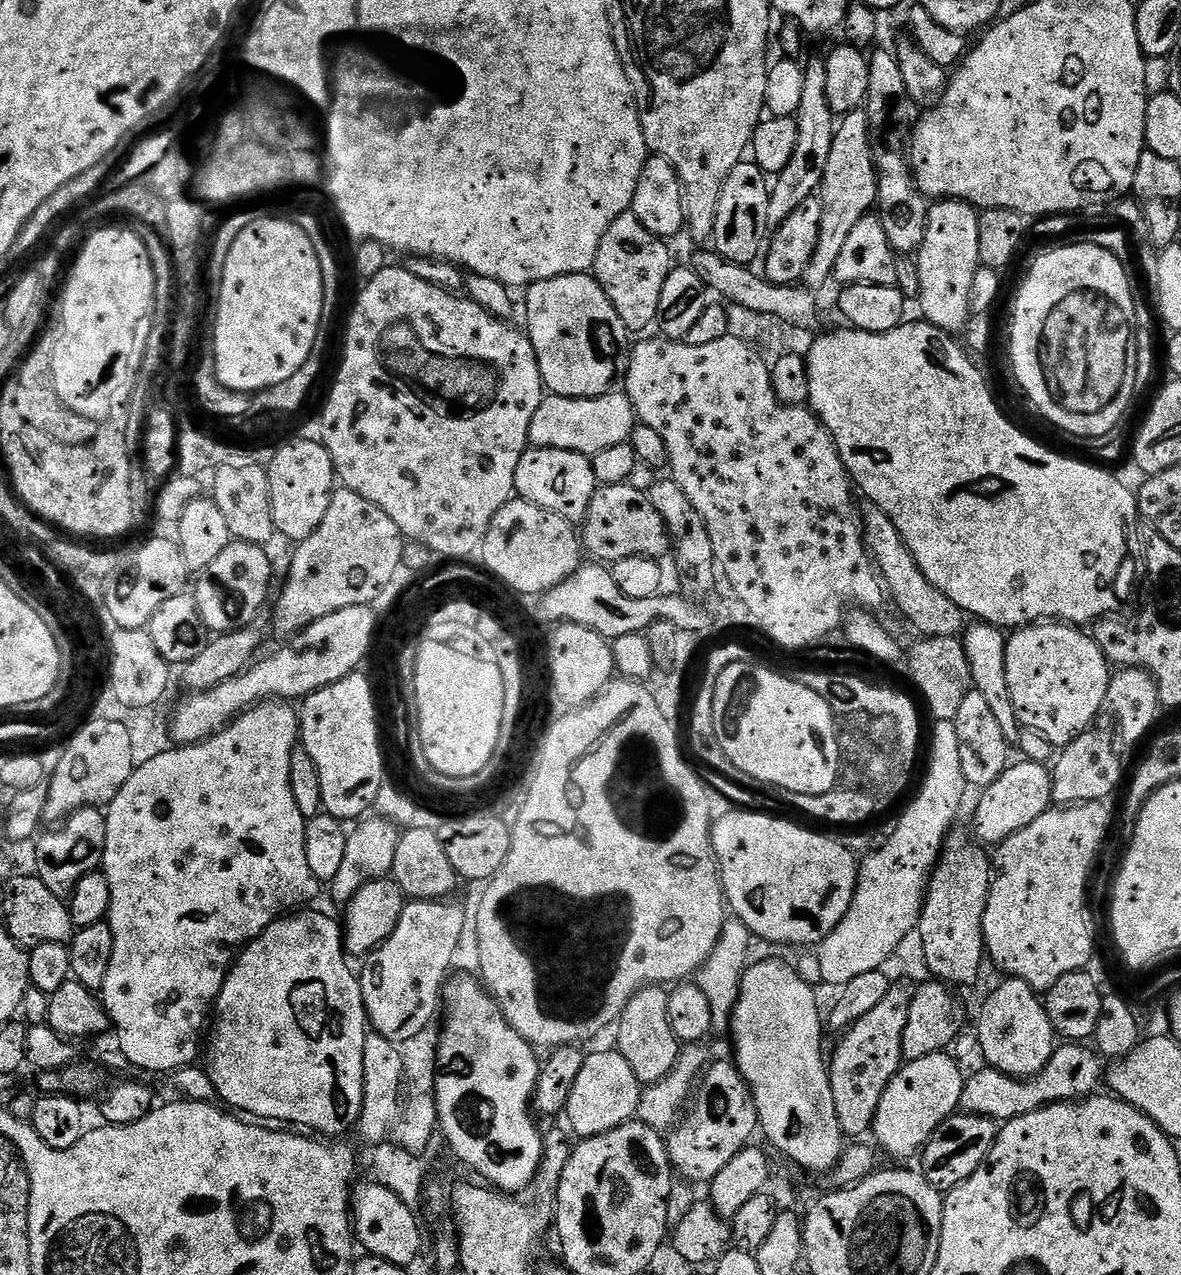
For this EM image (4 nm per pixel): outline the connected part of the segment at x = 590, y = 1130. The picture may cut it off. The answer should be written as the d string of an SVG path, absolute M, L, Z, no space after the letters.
M618 1050L612 1052L596 1052L585 1055L584 1065L574 1082L574 1090L570 1092L570 1102L566 1109L566 1117L577 1132L577 1137L587 1138L606 1134L618 1126L628 1123L639 1113L640 1093L642 1085L634 1078L634 1070L630 1070L630 1062L622 1058Z

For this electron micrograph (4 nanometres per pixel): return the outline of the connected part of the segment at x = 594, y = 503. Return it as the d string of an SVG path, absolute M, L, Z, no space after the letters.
M628 483L597 487L582 521L582 548L585 553L593 552L596 555L593 557L600 562L615 562L635 556L664 558L668 552L668 540L670 536L664 527L662 514L654 510L648 493L634 490L634 486Z

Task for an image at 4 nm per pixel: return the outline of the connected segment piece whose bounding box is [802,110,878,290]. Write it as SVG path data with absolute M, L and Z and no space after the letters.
M867 111L849 112L836 125L834 142L830 146L830 158L826 162L826 174L822 174L818 193L818 198L824 207L820 241L814 258L810 260L810 266L806 268L803 287L817 290L816 288L822 287L828 279L830 281L833 279L836 263L842 255L850 230L854 230L854 226L858 226L858 222L862 222L862 218L877 207L877 194L876 163L872 161Z

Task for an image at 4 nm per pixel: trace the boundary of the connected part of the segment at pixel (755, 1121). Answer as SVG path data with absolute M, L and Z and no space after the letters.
M724 1060L714 1064L703 1073L702 1079L695 1085L694 1095L682 1119L671 1129L672 1137L669 1135L666 1140L668 1156L672 1159L673 1169L679 1175L681 1172L685 1176L681 1177L688 1182L693 1182L692 1180L710 1182L714 1179L718 1172L734 1158L734 1154L738 1154L753 1143L752 1135L757 1135L760 1126L759 1110L756 1108L755 1098L752 1096L750 1086L742 1078L739 1068L735 1063L728 1061L727 1064Z

